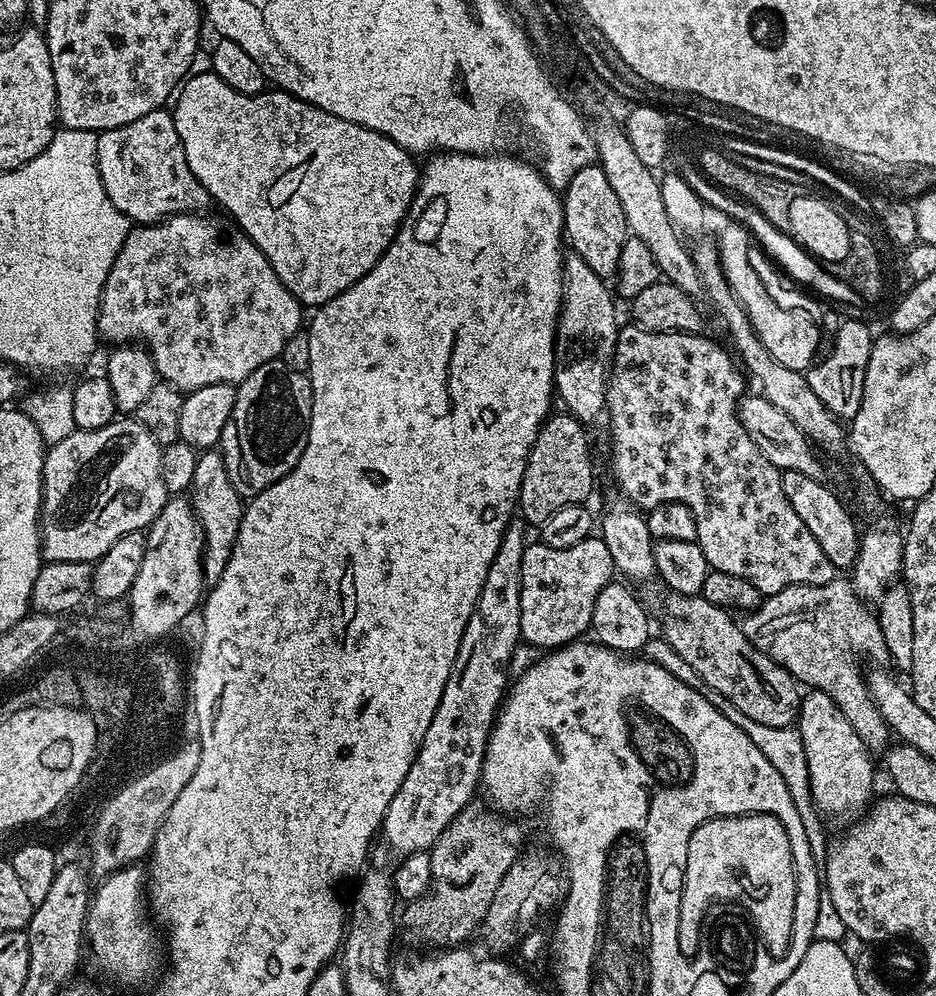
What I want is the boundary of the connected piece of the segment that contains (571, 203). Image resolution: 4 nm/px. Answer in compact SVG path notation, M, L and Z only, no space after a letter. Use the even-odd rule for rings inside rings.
M592 163L580 169L563 189L564 227L571 251L594 270L594 274L605 278L615 277L618 270L618 254L630 235L626 214L622 214L622 202L599 163Z

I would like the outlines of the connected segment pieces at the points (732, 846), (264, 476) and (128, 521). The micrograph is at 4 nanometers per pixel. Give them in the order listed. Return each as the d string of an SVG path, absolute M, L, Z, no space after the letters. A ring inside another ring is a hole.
M748 813L710 819L691 832L687 847L679 906L679 950L684 957L693 958L700 947L708 911L719 902L737 900L748 910L751 925L767 952L772 957L784 957L793 938L796 894L793 851L778 818Z
M279 358L266 362L254 370L240 383L236 390L236 401L232 411L231 423L236 424L236 444L240 447L240 464L244 467L244 480L252 487L253 493L269 488L281 480L302 458L302 450L308 445L308 427L312 413L312 384L307 375L298 370L290 370Z
M117 418L98 430L77 430L44 453L40 550L48 562L95 562L126 534L147 529L170 499L162 482L161 445L135 418Z

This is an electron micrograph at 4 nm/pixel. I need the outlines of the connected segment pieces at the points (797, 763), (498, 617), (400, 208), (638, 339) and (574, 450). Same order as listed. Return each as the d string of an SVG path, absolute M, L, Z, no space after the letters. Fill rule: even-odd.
M662 638L649 639L642 652L647 659L670 670L670 674L674 674L674 678L678 678L678 682L686 682L686 686L697 688L702 694L702 698L706 698L706 702L710 702L710 706L714 706L714 710L718 710L718 714L723 714L728 721L734 722L734 726L738 726L742 730L742 734L746 734L746 738L750 738L750 742L754 742L754 746L758 746L758 750L762 750L762 754L766 754L770 766L774 766L774 770L778 770L778 774L782 774L782 782L786 782L786 790L790 790L790 798L794 802L794 807L798 809L799 817L802 818L802 826L806 829L806 839L810 841L810 854L814 854L814 862L818 866L823 865L825 858L828 857L830 840L829 837L824 837L825 821L817 812L816 804L812 800L810 766L806 766L806 746L802 746L802 734L799 727L765 726L762 722L754 722L754 718L742 714L742 710L738 710L738 706L734 706L734 702L730 702L730 698L718 694L718 690L714 690L714 686L706 686L706 682L702 682L702 678L698 678L698 670L694 670L694 666L690 666L690 662L686 662L686 658L680 657L678 650L674 650L674 646L670 646Z
M516 518L504 532L502 542L498 546L498 554L494 554L494 562L490 562L490 570L486 573L486 582L482 582L482 594L478 594L474 614L470 614L470 622L466 622L466 630L458 646L450 678L446 678L438 710L434 710L434 718L430 718L430 730L426 730L426 738L422 738L422 746L418 750L416 760L406 773L402 786L398 786L398 794L390 798L390 806L384 815L382 837L384 836L389 850L396 855L396 858L431 850L436 845L436 839L440 837L442 830L446 830L446 826L454 822L456 815L465 806L473 803L475 796L472 795L475 794L476 788L478 792L488 734L492 731L496 714L506 694L504 671L509 671L512 656L522 644L520 623L522 622L522 554L526 547L524 528L526 529L525 521Z
M205 70L197 76L189 75L181 83L174 100L175 104L176 108L173 107L171 113L174 126L178 130L178 138L182 138L182 150L186 150L186 162L190 162L190 170L196 175L198 182L206 186L213 201L217 205L220 203L225 208L223 211L259 246L262 254L266 254L274 274L278 274L286 290L290 290L290 294L294 294L301 305L319 306L330 302L338 294L354 286L358 278L365 276L388 249L401 222L404 221L404 216L408 213L408 208L412 205L412 199L416 197L418 164L416 168L415 162L412 161L415 160L413 153L374 130L363 128L354 122L346 122L346 118L338 118L318 106L307 104L304 100L291 96L289 92L265 90L256 96L247 96L226 86L226 82L222 82L222 78L218 78L215 72Z
M639 326L621 327L616 333L616 353L608 373L608 402L606 405L606 421L608 432L612 435L612 476L620 487L619 495L635 504L641 510L647 510L666 502L682 502L694 514L694 522L698 526L695 541L700 545L702 554L706 554L709 569L722 574L735 574L737 578L746 578L750 586L760 591L761 597L778 594L786 586L822 586L826 582L837 579L838 569L826 554L822 554L822 546L814 539L814 534L806 527L806 522L798 518L794 506L786 499L786 490L782 490L782 473L770 462L766 462L766 454L758 450L754 438L746 434L740 421L738 405L745 395L744 380L746 376L738 367L733 353L723 348L716 340L704 336L700 332L651 332Z
M571 414L556 415L549 415L545 419L528 455L526 470L522 474L518 512L533 526L544 524L546 518L562 510L562 506L584 504L592 492L592 448L588 445L589 429Z

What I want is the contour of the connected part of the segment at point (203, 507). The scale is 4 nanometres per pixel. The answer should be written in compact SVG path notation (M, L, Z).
M219 451L200 452L198 466L194 470L194 482L190 489L192 508L204 531L204 579L215 582L222 578L226 562L238 538L240 523L244 517L245 501L240 501L240 492L232 485L232 476L228 473L228 464L219 456Z

